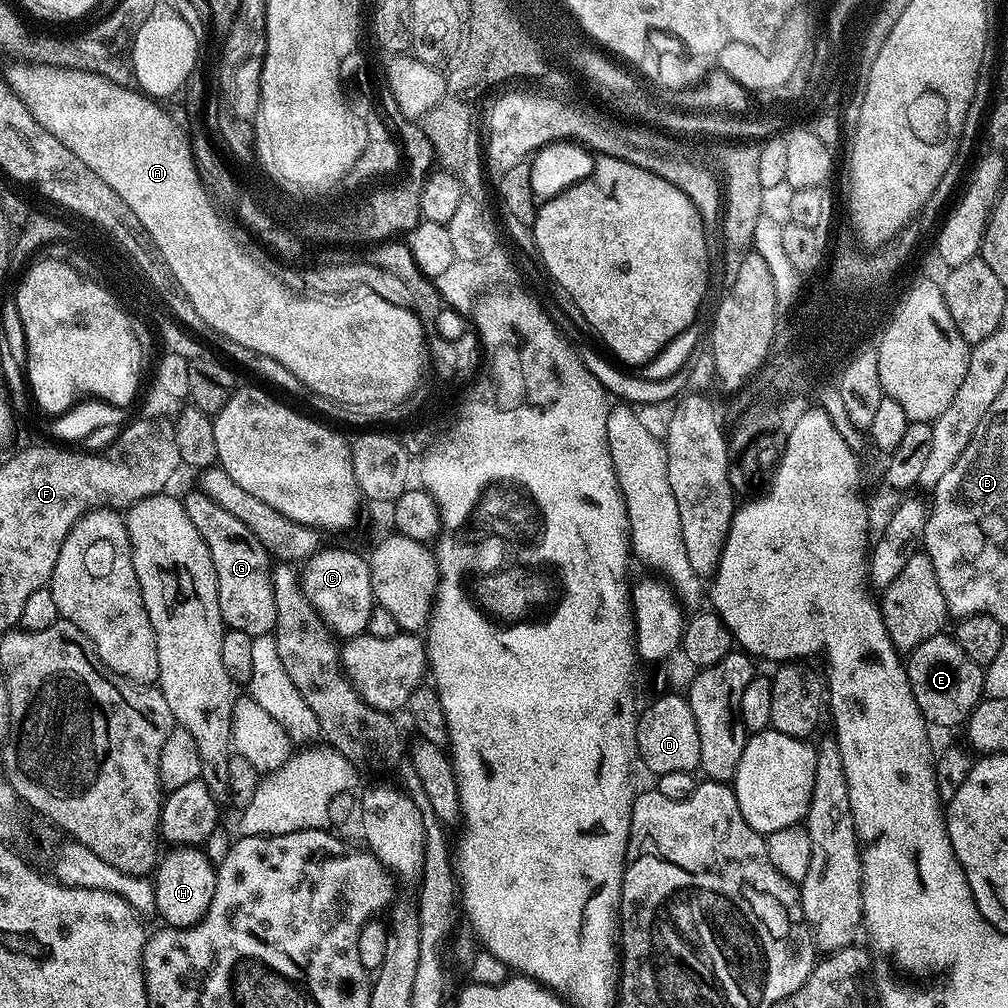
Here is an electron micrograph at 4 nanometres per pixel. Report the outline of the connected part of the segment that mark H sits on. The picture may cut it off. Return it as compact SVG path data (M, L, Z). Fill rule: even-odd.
M179 847L164 860L161 859L154 869L156 876L155 915L161 916L163 923L170 928L189 928L204 917L210 902L214 898L216 869L213 861L203 856L197 847Z

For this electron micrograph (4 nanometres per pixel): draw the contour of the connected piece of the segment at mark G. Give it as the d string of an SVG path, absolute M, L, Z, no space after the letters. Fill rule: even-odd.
M203 490L183 493L182 499L190 522L194 522L194 530L198 530L198 534L202 534L212 555L218 582L218 606L222 610L225 625L231 630L242 630L251 637L269 635L276 626L276 607L272 589L274 564L262 546L262 542L258 542L258 538L254 538L254 534L246 526L246 522L238 522L238 518L234 518L234 514L230 514L230 510L222 510L222 506L218 506L218 502L214 498L210 498Z

